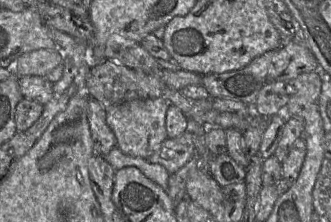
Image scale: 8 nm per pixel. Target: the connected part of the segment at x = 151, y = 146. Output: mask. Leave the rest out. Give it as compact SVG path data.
M162 96L153 99L134 99L106 109L106 122L116 137L116 147L126 155L147 159L168 138L166 113L170 103Z

